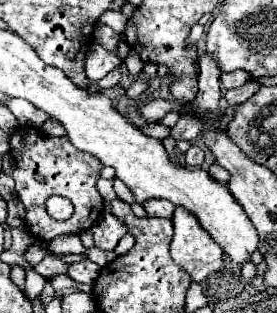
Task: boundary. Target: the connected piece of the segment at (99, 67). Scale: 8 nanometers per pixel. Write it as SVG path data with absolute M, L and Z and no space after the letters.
M94 43L88 57L86 57L86 75L90 79L90 83L94 83L88 91L94 91L96 93L96 83L106 75L110 73L114 67L122 65L122 59L118 57L118 49L116 51L108 51L104 49L102 45Z

